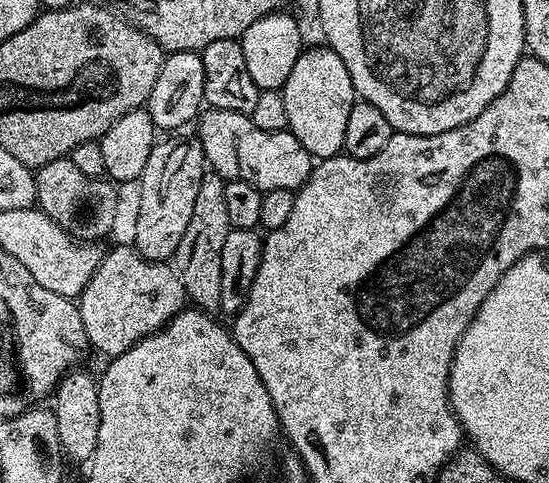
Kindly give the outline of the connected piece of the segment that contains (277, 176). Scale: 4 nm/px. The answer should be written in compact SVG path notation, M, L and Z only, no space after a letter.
M230 109L205 110L199 116L199 123L200 132L198 132L198 138L204 150L205 164L226 181L230 179L246 181L250 185L254 185L261 193L273 191L274 189L290 189L297 192L310 177L314 166L314 156L302 146L298 141L298 137L294 137L292 132L287 129L283 131L258 129L258 125L254 125L251 115L234 113Z

